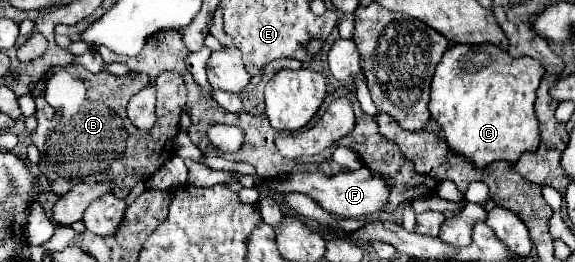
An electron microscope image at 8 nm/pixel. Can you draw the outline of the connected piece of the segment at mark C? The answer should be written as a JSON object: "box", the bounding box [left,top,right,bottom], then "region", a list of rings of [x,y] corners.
{"box":[428,44,542,168],"region":[[[454,44],[436,66],[428,110],[442,128],[448,146],[470,158],[474,166],[484,168],[496,160],[516,162],[522,152],[536,150],[540,144],[534,100],[542,74],[540,62],[532,58],[514,60],[498,46]]]}

